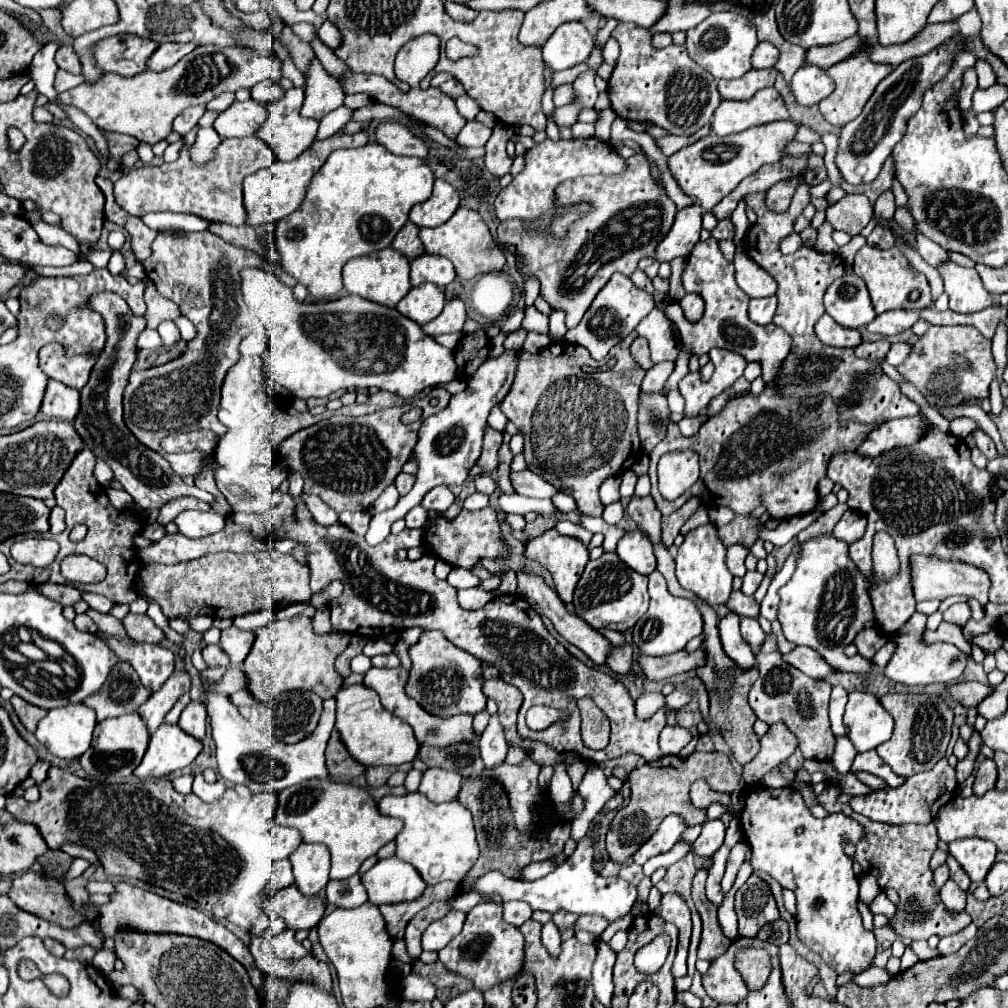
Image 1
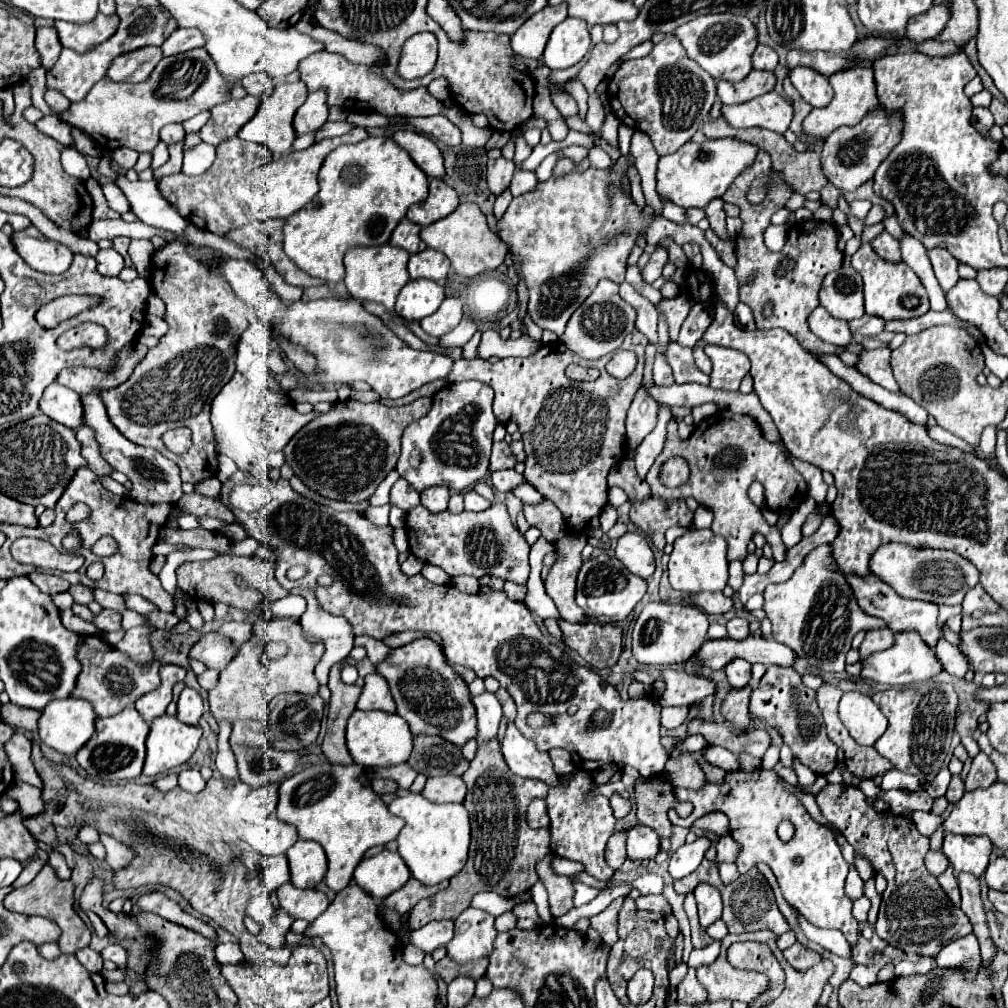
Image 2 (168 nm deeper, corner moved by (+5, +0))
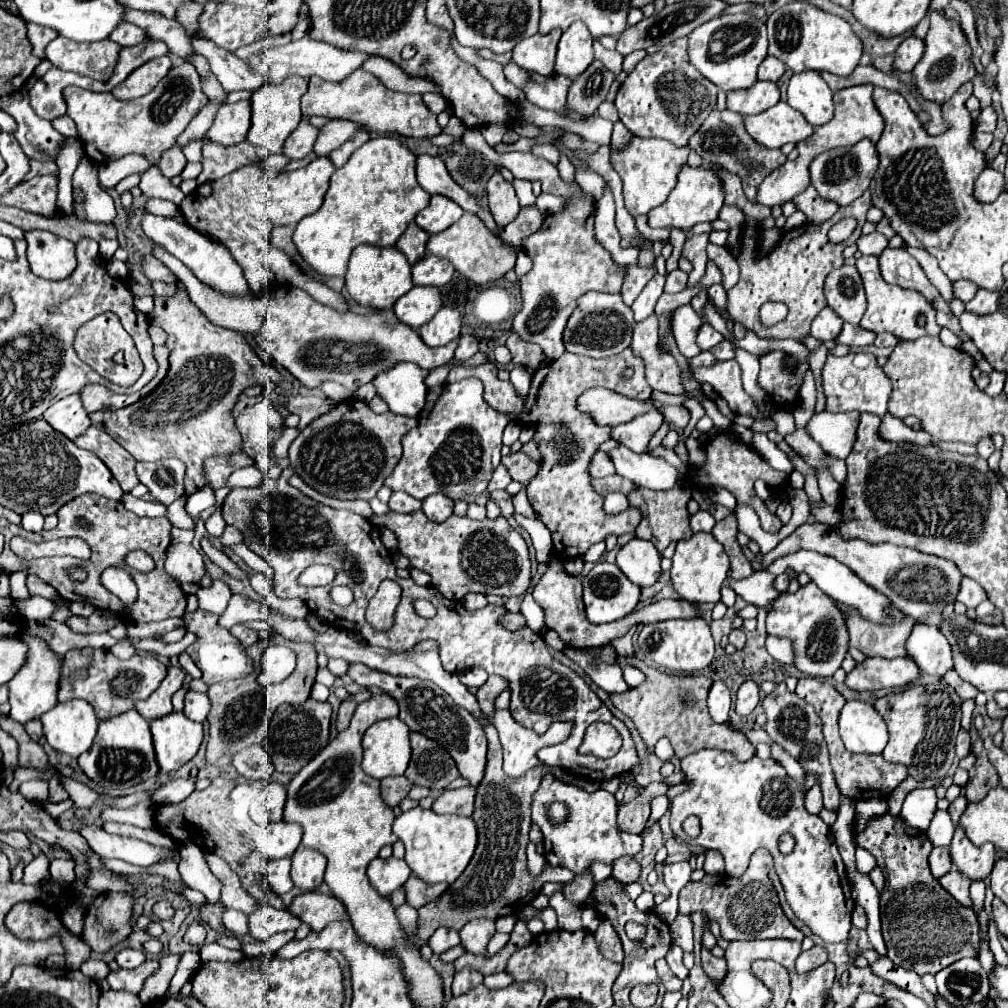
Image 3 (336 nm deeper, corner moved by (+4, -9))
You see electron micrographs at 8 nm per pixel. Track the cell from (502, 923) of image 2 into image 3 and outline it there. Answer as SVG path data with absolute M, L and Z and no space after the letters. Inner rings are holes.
M497 932L491 940L489 940L489 944L487 944L487 952L485 952L485 956L493 956L497 950L501 950L505 944L509 942L509 934L501 934L501 932Z

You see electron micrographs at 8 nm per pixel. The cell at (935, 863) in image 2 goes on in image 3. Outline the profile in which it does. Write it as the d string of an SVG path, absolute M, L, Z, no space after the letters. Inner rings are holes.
M933 848L931 856L929 856L929 866L931 866L931 874L935 878L941 878L943 874L947 874L951 870L951 856L947 848Z

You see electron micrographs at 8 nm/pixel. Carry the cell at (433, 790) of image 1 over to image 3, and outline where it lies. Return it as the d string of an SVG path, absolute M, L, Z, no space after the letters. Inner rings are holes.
M469 786L459 790L447 790L433 802L433 812L437 814L471 816L473 808L475 808L475 790Z

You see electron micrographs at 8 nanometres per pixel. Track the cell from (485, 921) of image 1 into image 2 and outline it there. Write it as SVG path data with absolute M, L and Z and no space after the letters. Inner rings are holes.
M468 907L456 919L454 939L446 945L446 953L456 963L470 963L474 959L490 957L494 951L494 939L498 931L494 917L486 911Z

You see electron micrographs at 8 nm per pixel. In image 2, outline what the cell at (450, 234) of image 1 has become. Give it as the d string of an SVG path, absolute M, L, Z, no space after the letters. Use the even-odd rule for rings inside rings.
M460 203L448 217L424 227L420 231L420 239L426 243L426 247L442 251L460 277L476 277L480 273L494 271L502 265L508 253L508 245L490 231L484 213L474 203Z

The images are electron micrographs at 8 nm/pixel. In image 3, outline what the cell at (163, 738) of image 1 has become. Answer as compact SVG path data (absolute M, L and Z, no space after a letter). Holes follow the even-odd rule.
M171 712L151 722L153 746L163 774L189 762L203 740L203 726L189 720L183 712Z

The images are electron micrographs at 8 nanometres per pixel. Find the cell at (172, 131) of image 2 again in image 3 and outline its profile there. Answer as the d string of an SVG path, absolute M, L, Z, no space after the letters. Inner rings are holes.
M173 146L173 148L169 148L169 150L161 156L161 162L157 164L157 168L161 170L161 174L163 174L165 178L171 180L171 178L175 178L175 176L179 176L179 174L183 172L185 164L187 164L187 160L185 160L181 148Z

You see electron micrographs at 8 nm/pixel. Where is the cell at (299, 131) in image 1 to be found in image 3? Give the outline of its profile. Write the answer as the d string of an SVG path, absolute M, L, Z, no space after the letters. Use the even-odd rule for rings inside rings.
M287 76L281 84L263 84L251 96L251 134L247 140L255 146L263 146L269 154L281 154L283 142L287 136L297 128L301 122L301 108L299 100L307 90L307 78L301 76Z

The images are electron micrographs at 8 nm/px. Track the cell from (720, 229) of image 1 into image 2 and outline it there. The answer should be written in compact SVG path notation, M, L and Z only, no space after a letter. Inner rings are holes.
M712 229L706 231L706 239L712 243L712 247L718 251L722 261L730 267L736 267L736 257L734 257L734 241L732 239L720 239Z

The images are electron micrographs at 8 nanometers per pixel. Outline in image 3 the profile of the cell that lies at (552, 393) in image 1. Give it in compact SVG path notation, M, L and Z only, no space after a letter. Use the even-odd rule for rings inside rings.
M629 348L617 356L603 358L603 360L593 360L587 356L577 356L577 354L565 352L559 360L541 366L531 380L531 394L539 394L537 402L541 406L539 408L541 418L537 418L537 412L533 412L531 402L521 400L515 394L511 382L501 382L497 378L497 368L491 362L485 362L475 368L465 368L465 366L453 368L449 372L447 380L455 382L455 380L471 378L471 376L475 376L483 382L483 386L485 386L483 396L489 406L493 406L495 410L507 414L509 418L513 418L517 422L535 426L535 438L541 446L539 450L543 454L543 460L541 460L541 468L537 472L537 476L527 486L527 498L529 498L537 518L551 532L553 552L557 556L579 558L589 550L589 546L593 546L595 542L603 542L609 534L621 536L621 534L633 532L637 528L637 524L641 522L641 516L643 516L639 508L627 508L621 514L607 516L603 512L603 498L599 494L595 494L589 484L591 482L591 476L587 472L589 460L597 452L599 444L609 440L611 428L597 426L593 420L589 420L589 416L581 414L577 410L577 396L587 388L603 386L603 388L615 390L629 398L647 400L653 390L649 388L649 384L645 380L645 370L643 370L641 358L633 356L633 352ZM627 368L633 368L631 378L623 378L623 372Z

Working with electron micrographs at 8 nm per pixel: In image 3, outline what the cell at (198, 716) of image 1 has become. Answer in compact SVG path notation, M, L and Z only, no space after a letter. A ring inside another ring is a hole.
M189 690L187 696L185 696L185 708L183 708L183 714L195 722L205 722L207 714L209 714L209 708L211 708L211 702L209 702L209 696L207 694L201 694L201 692L193 692Z

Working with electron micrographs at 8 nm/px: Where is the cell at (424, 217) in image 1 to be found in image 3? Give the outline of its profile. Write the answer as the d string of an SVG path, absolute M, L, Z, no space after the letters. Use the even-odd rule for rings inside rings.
M431 196L431 204L417 214L415 222L429 234L437 234L445 228L449 228L453 222L457 222L463 216L463 208L449 200L447 196Z

